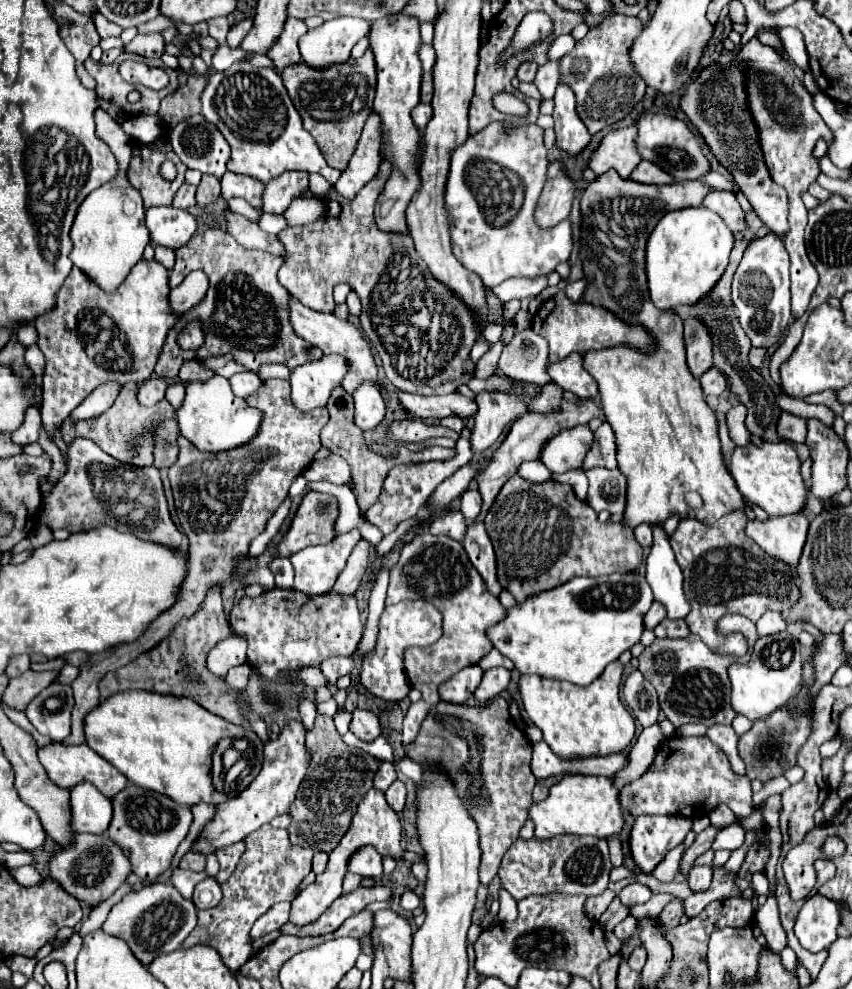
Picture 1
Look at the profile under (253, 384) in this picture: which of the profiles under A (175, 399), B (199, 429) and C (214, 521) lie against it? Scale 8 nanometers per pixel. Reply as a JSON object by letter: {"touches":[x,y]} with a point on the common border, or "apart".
{"A":"apart","B":{"touches":[233,392]},"C":{"touches":[254,391]}}

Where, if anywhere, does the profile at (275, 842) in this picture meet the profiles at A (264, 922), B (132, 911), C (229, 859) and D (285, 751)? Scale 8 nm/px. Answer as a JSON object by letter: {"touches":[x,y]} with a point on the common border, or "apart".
{"A":{"touches":[265,912]},"B":{"touches":[193,928]},"C":{"touches":[237,862]},"D":{"touches":[255,830]}}

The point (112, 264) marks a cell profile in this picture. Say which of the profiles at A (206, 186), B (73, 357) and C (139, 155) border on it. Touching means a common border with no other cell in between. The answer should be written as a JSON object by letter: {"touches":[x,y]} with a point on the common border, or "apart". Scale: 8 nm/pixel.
{"A":"apart","B":{"touches":[99,284]},"C":{"touches":[135,189]}}

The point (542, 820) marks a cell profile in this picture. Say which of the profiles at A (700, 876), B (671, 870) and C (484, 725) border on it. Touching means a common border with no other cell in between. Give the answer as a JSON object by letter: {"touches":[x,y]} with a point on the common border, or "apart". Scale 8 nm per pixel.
{"A":"apart","B":"apart","C":{"touches":[527,811]}}

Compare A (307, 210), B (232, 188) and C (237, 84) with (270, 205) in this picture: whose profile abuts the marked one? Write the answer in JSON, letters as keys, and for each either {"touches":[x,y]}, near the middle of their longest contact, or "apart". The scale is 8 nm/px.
{"A":{"touches":[289,204]},"B":{"touches":[261,195]},"C":{"touches":[286,171]}}

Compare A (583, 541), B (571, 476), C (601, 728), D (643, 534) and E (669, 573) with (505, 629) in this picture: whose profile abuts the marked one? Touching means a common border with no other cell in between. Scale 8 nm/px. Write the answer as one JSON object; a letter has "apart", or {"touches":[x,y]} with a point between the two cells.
{"A":{"touches":[576,577]},"B":"apart","C":{"touches":[566,680]},"D":"apart","E":{"touches":[649,585]}}

